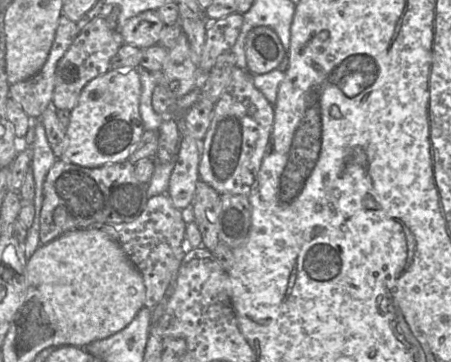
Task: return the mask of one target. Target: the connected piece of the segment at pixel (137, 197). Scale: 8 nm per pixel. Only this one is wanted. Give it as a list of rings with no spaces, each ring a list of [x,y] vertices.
[[[58,158],[48,171],[43,184],[43,204],[40,211],[39,238],[42,244],[59,238],[63,231],[53,222],[53,211],[63,207],[72,223],[80,229],[94,229],[95,224],[118,224],[136,220],[148,200],[147,185],[135,177],[129,161],[86,168]]]

